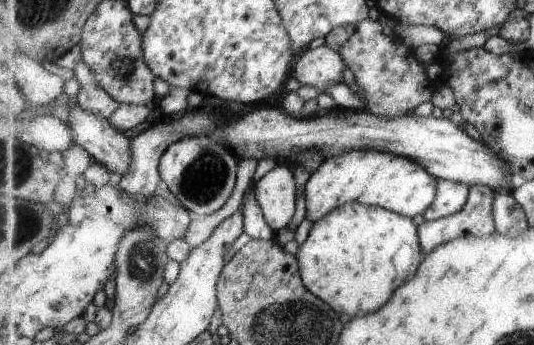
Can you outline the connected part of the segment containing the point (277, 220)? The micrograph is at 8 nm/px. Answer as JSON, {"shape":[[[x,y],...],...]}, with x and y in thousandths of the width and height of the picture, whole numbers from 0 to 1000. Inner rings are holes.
{"shape":[[[517,478],[474,533],[502,652],[517,672],[536,658],[554,617],[558,542],[549,490]]]}

